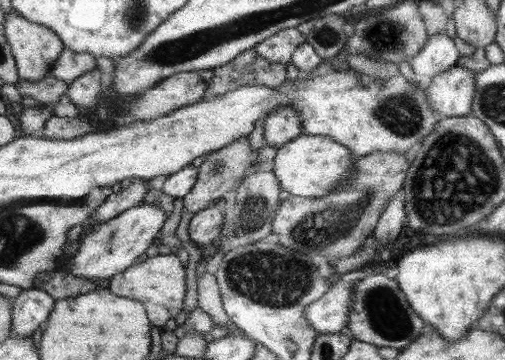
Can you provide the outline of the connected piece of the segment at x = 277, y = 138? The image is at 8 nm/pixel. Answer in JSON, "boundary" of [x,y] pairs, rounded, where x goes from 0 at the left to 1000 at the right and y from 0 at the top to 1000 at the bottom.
{"boundary":[[[578,297],[539,308],[519,339],[529,411],[549,414],[598,372],[598,344]]]}

